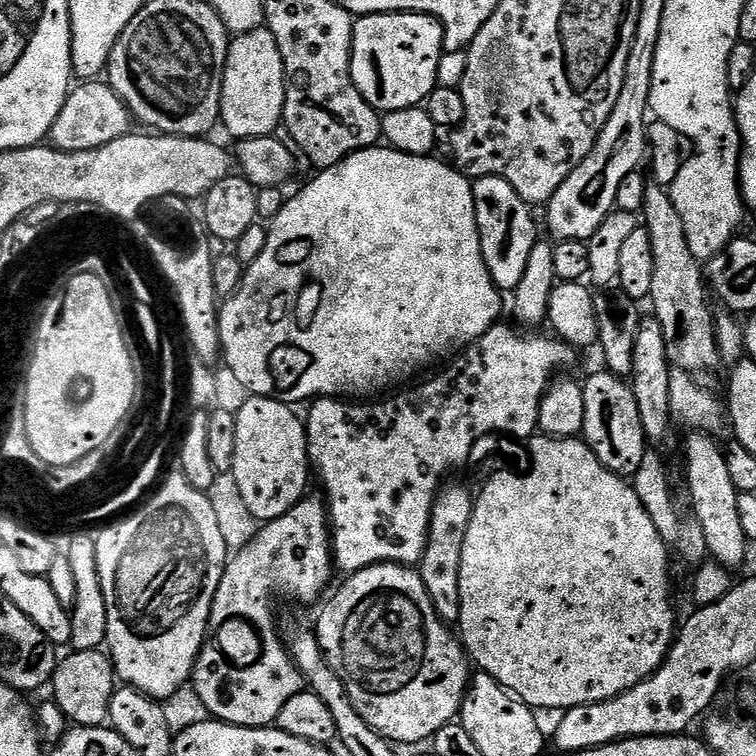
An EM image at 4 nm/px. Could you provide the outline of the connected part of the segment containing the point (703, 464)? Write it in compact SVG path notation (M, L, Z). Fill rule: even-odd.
M688 434L684 440L684 472L688 496L692 499L691 515L706 538L708 556L724 568L734 570L743 562L750 542L744 536L742 521L738 519L738 498L741 493L731 482L725 449L720 449L708 434Z

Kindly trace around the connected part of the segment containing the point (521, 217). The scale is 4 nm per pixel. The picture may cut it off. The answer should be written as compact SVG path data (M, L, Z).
M497 176L479 177L472 185L472 193L476 207L476 232L480 236L486 270L490 270L490 278L497 290L511 294L518 282L522 282L530 250L534 250L538 243L533 209L518 194L518 190L510 186L510 182Z

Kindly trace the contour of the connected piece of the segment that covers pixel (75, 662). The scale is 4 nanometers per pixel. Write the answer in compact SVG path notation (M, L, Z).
M86 650L85 652L69 651L68 657L61 659L56 666L56 673L52 675L50 681L51 695L56 701L56 705L68 715L69 721L73 725L81 728L98 728L108 720L108 711L112 695L118 687L118 677L115 668L112 667L112 657L104 650Z

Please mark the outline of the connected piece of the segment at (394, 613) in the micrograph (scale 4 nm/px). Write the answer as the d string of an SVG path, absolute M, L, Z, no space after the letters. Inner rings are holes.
M375 564L369 568L363 568L360 572L351 573L345 580L348 581L336 593L333 591L327 597L327 600L329 599L328 605L321 610L320 617L317 618L316 625L314 625L314 631L324 651L324 657L327 658L340 681L346 686L346 694L350 698L354 710L358 710L358 714L377 734L396 746L399 744L420 744L423 740L424 743L431 741L436 732L442 730L442 726L453 723L459 717L460 708L464 704L464 694L470 687L470 671L468 672L470 660L461 641L453 633L453 637L448 633L447 628L449 627L437 615L419 571L402 564Z

